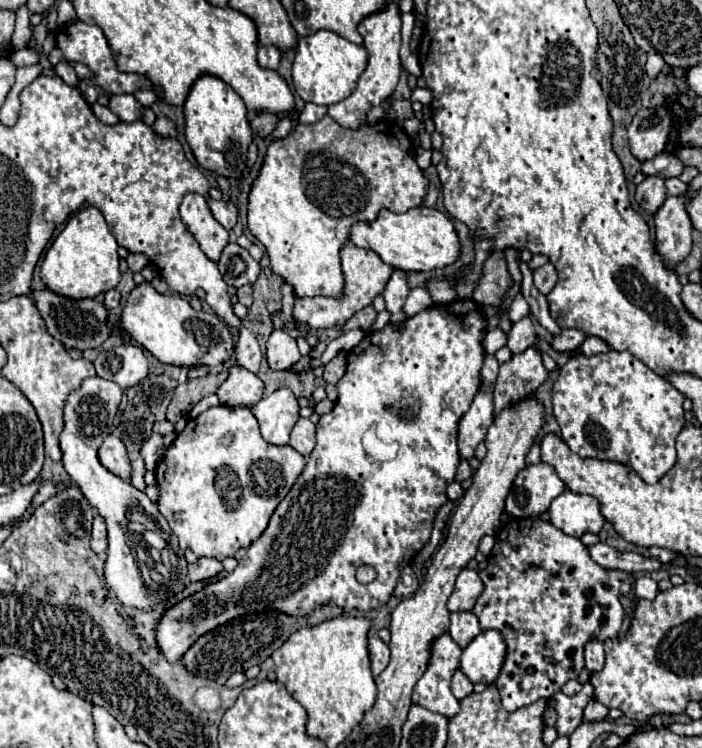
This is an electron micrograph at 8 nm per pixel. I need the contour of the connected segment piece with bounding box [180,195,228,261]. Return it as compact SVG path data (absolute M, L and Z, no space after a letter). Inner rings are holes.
M186 195L180 205L180 217L186 229L196 237L204 255L212 261L218 261L222 249L228 245L228 231L212 217L204 197Z

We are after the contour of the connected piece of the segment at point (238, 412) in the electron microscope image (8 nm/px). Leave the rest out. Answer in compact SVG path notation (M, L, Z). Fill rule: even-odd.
M218 405L210 407L196 419L190 419L178 439L166 449L156 467L160 487L158 509L166 517L170 529L180 541L180 549L192 549L198 557L214 557L218 561L234 555L240 547L248 547L268 527L270 515L292 489L302 473L306 457L290 445L268 445L258 429L252 405Z

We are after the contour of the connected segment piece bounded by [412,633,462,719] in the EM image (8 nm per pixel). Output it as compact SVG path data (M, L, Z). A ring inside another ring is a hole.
M442 633L432 641L432 653L426 673L418 679L412 691L412 703L428 711L440 713L452 719L458 711L458 699L450 691L450 679L460 665L462 649L452 641L448 633Z

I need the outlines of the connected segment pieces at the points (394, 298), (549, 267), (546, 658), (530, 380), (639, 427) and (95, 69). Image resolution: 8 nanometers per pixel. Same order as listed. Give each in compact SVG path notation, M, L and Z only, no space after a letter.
M394 269L392 277L388 279L388 285L384 289L384 299L386 299L386 309L392 313L390 323L398 325L402 321L406 321L406 315L402 313L402 305L408 297L408 275L402 269Z
M546 263L542 267L538 267L533 272L533 282L535 287L543 294L547 295L558 281L558 273L556 267L552 263Z
M510 519L496 535L496 543L488 555L488 567L480 571L480 579L484 581L484 591L472 613L478 617L480 629L498 629L508 645L504 667L496 679L506 711L532 705L540 697L550 699L568 679L578 679L584 669L586 641L590 635L596 635L600 641L618 635L624 621L620 595L630 591L630 581L624 571L602 569L590 559L580 539L560 533L560 529L542 519Z
M534 347L514 355L500 367L500 375L494 387L494 411L500 413L506 405L524 397L532 397L546 379L548 371Z
M614 351L584 357L576 355L560 367L560 377L552 389L554 417L562 429L562 439L568 447L584 457L598 461L616 461L634 469L646 483L656 483L676 463L676 435L684 427L682 393L676 391L664 377L648 369L628 351Z
M82 21L72 23L72 25L58 31L56 45L64 51L68 61L84 63L94 73L94 83L100 85L108 93L134 93L138 89L152 89L156 95L160 95L160 87L156 87L148 77L142 77L138 73L122 73L122 71L118 71L116 61L114 61L114 53L110 49L104 33L96 25L88 25L88 23L82 23Z

